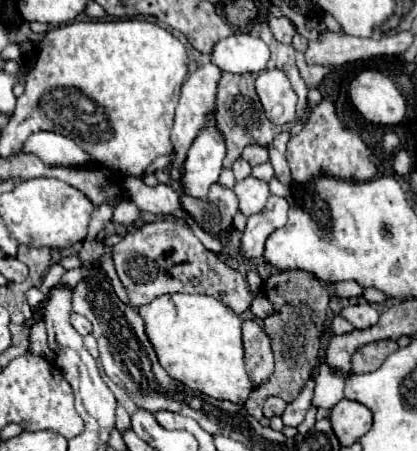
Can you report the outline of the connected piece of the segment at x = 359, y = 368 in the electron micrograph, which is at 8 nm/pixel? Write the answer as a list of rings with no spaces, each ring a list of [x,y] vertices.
[[[379,340],[375,344],[359,348],[359,352],[355,352],[353,356],[353,374],[367,374],[377,370],[385,362],[385,358],[393,354],[397,348],[399,346],[393,340]]]

